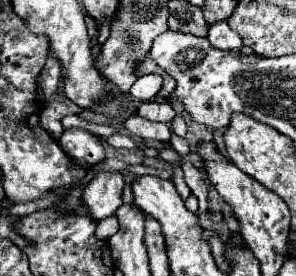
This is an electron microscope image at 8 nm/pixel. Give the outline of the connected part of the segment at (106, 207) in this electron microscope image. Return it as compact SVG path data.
M97 171L97 175L87 183L83 201L87 201L87 207L95 213L95 221L115 215L123 203L123 185L125 177L121 171Z

